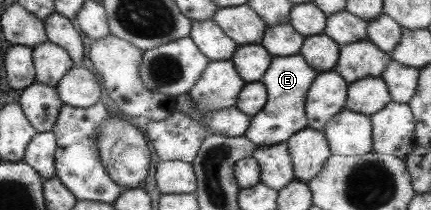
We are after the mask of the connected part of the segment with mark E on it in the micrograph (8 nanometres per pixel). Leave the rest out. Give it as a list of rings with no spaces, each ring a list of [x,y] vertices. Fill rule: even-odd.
[[[300,53],[273,57],[261,79],[266,88],[266,102],[260,111],[250,117],[250,124],[243,136],[257,147],[268,147],[286,143],[292,134],[306,127],[305,96],[316,76],[317,73],[306,64]]]

